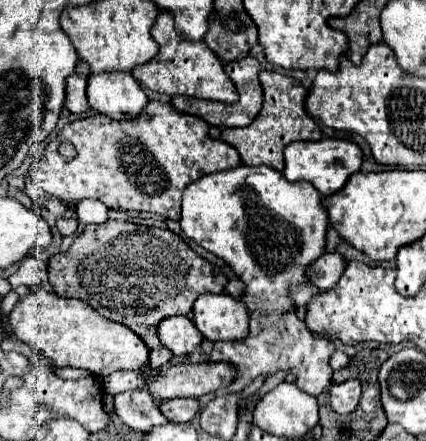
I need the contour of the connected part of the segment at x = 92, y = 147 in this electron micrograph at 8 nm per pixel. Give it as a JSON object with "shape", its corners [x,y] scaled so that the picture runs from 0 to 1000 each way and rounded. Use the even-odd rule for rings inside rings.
{"shape":[[[347,229],[338,256],[319,270],[268,274],[230,252],[197,270],[155,279],[146,297],[108,329],[94,361],[70,379],[70,401],[122,447],[146,451],[160,465],[174,465],[192,451],[230,451],[258,474],[315,474],[315,478],[357,478],[394,497],[423,497],[423,451],[441,415],[460,410],[469,397],[526,388],[559,379],[563,356],[545,329],[498,315],[488,306],[488,283],[469,265],[418,256],[399,234]],[[141,324],[169,324],[183,338],[174,361],[150,361],[136,351]]]}

